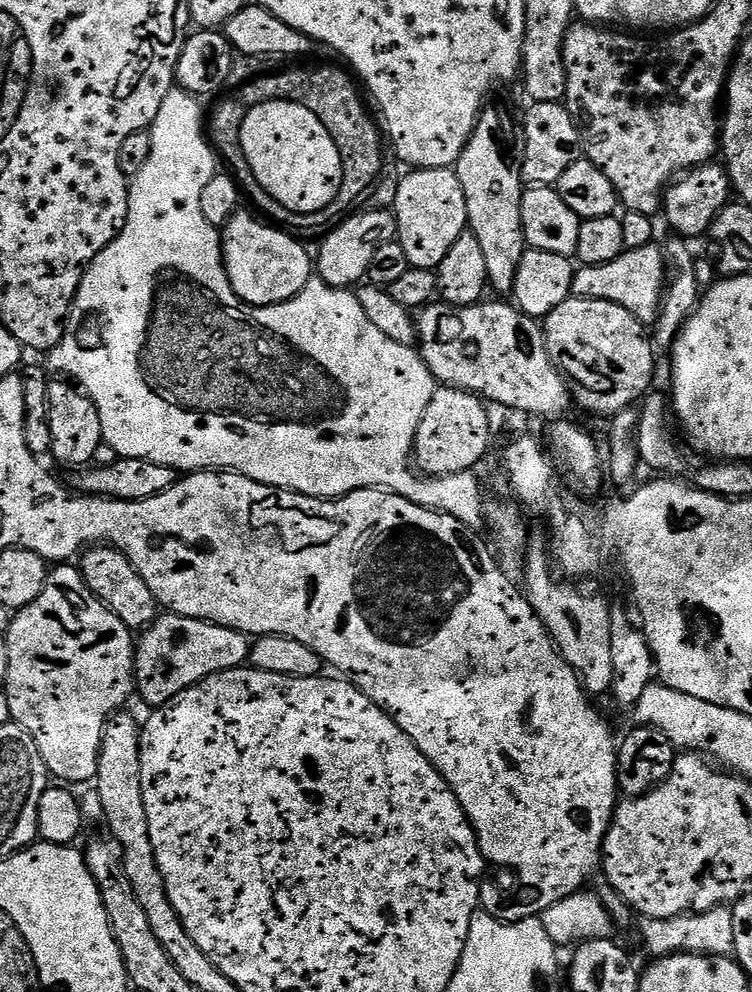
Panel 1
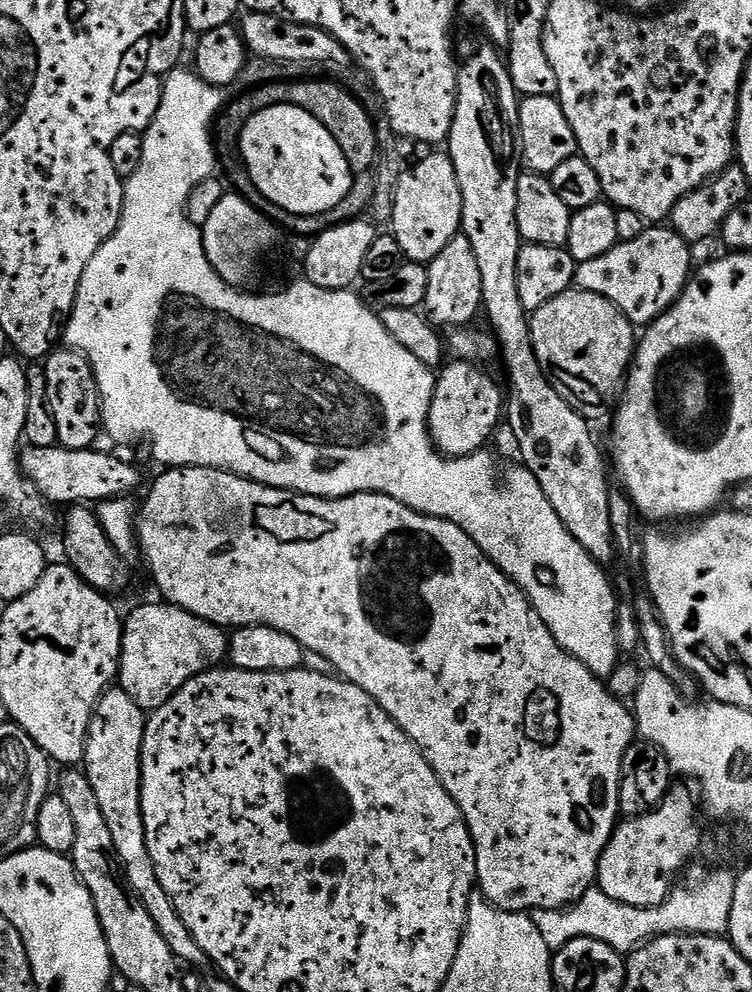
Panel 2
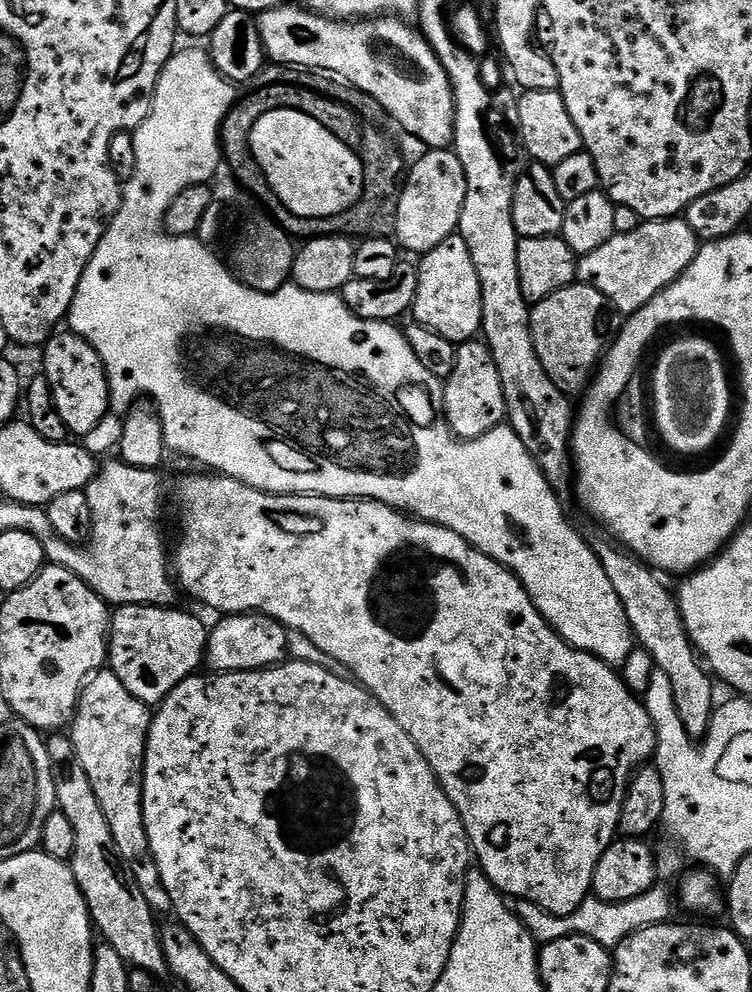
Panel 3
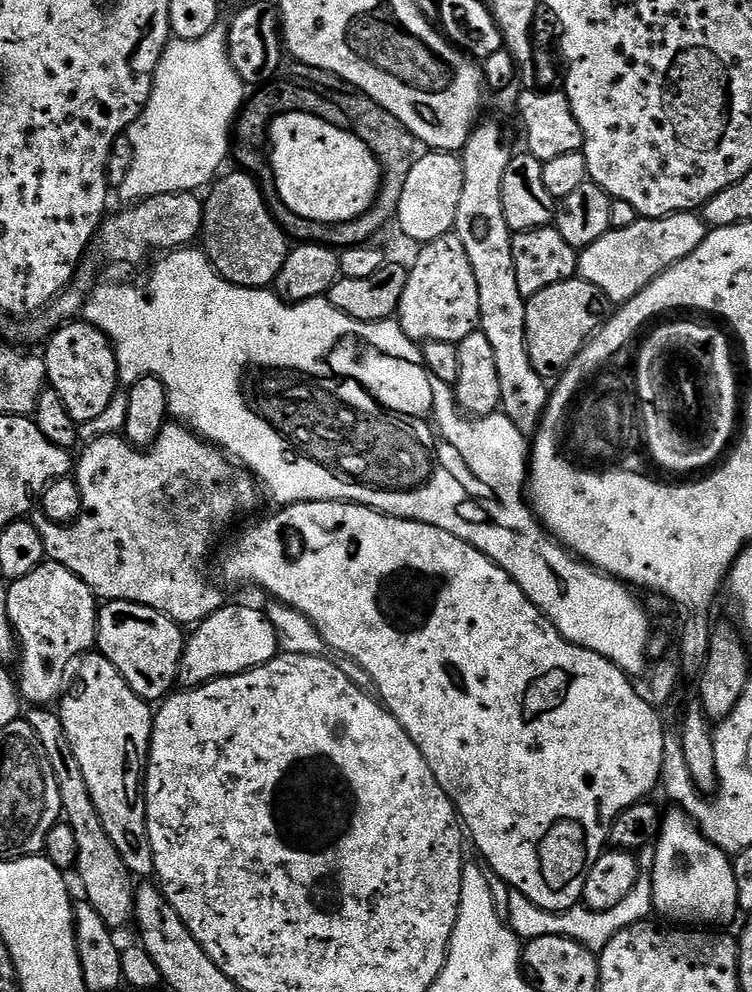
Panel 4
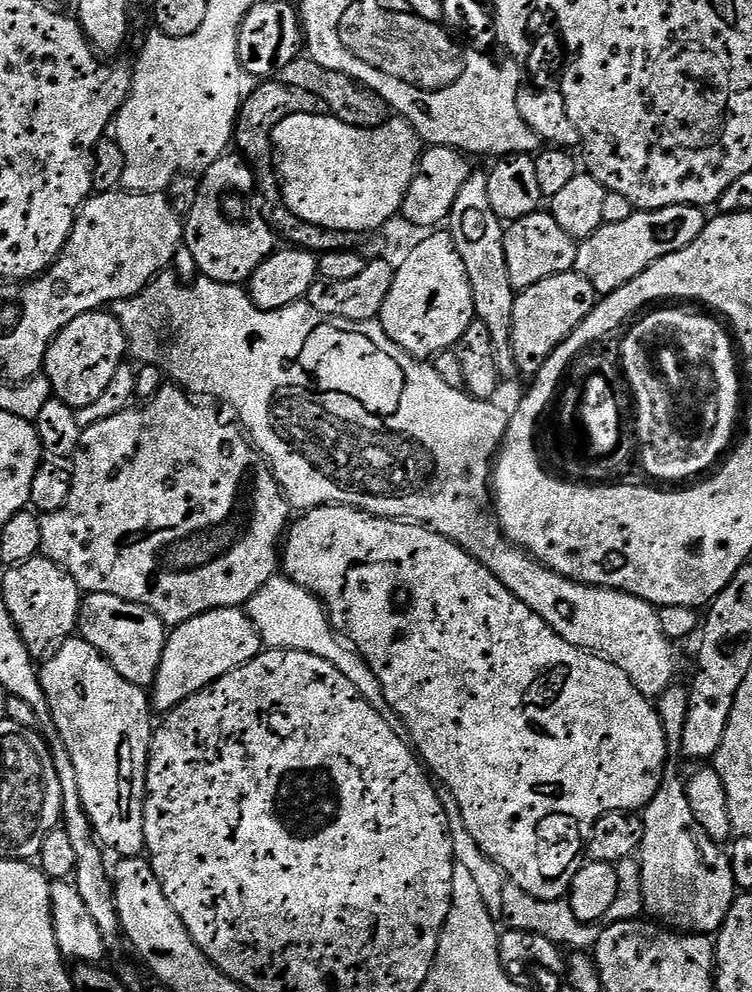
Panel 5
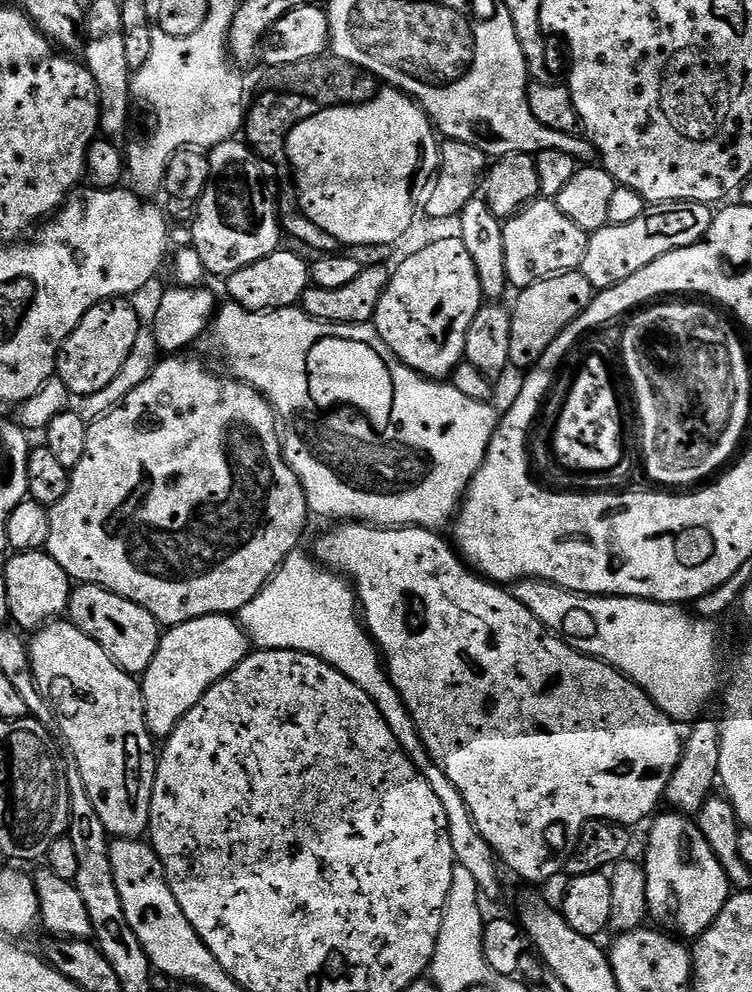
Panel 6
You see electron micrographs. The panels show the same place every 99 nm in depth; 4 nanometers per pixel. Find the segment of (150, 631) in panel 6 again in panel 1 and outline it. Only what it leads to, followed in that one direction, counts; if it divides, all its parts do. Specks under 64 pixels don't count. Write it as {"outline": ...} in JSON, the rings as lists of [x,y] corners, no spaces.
{"outline":[[[160,614],[153,624],[143,629],[141,636],[144,637],[141,640],[139,637],[136,644],[134,688],[151,706],[163,706],[199,680],[205,680],[215,672],[245,667],[250,660],[249,637],[208,620]]]}

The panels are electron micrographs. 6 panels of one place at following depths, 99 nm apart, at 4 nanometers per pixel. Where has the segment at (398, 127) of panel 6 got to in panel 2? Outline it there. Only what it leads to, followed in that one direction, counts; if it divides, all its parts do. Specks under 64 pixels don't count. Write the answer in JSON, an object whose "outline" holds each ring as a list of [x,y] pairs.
{"outline":[[[279,104],[254,114],[242,130],[238,151],[258,191],[295,216],[334,210],[352,189],[354,173],[338,142],[318,118],[298,106]]]}

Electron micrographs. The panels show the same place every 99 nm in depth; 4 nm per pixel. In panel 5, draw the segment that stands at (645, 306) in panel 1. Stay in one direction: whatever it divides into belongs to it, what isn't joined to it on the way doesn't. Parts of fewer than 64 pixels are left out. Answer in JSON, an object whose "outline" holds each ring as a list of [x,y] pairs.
{"outline":[[[679,204],[653,212],[636,210],[630,218],[626,218],[626,222],[603,223],[593,236],[587,236],[586,239],[579,241],[576,249],[575,271],[579,272],[582,278],[586,278],[590,286],[594,286],[597,294],[601,297],[608,296],[614,290],[626,286],[626,282],[638,278],[638,274],[642,274],[642,270],[646,270],[654,262],[675,252],[681,252],[686,246],[693,244],[704,233],[704,228],[708,225],[709,217],[704,216],[704,212],[703,207],[695,204]]]}

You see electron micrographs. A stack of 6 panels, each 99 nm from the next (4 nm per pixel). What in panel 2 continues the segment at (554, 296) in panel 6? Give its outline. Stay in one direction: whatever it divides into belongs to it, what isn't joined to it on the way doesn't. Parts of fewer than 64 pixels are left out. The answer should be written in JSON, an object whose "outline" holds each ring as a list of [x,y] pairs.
{"outline":[[[575,286],[546,306],[531,313],[534,354],[548,380],[570,402],[570,406],[589,422],[611,417],[624,394],[628,370],[634,363],[638,328],[602,294],[590,294]]]}

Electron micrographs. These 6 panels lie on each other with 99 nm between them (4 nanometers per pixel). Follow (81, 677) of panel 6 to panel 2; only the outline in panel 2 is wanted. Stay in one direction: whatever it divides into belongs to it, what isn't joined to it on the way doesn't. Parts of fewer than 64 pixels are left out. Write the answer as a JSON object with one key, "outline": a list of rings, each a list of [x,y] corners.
{"outline":[[[118,686],[109,688],[96,703],[96,712],[88,727],[88,745],[84,748],[82,771],[88,777],[90,786],[94,786],[94,795],[102,805],[102,815],[110,826],[114,850],[124,866],[126,878],[134,894],[138,894],[142,906],[146,906],[146,914],[154,918],[154,926],[158,926],[162,938],[166,938],[166,946],[170,946],[176,959],[185,965],[209,967],[208,955],[201,950],[198,942],[194,942],[194,934],[190,934],[186,922],[182,922],[178,910],[172,905],[172,899],[168,897],[166,890],[162,890],[162,882],[158,882],[154,862],[150,862],[140,797],[140,759],[145,723],[144,709],[134,702],[134,698],[130,698],[130,694],[126,694]]]}

